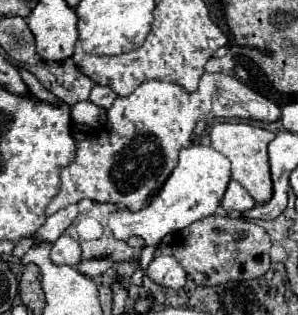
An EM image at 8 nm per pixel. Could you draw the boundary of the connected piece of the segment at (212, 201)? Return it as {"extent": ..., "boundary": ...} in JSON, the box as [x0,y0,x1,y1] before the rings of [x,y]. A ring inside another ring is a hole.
{"extent":[110,145,230,285],"boundary":[[[190,145],[186,149],[180,151],[180,161],[176,165],[176,169],[172,171],[172,175],[168,177],[168,181],[162,185],[160,193],[150,201],[148,207],[132,213],[128,209],[124,211],[116,211],[110,215],[110,229],[112,235],[116,239],[128,239],[132,235],[140,235],[146,245],[142,249],[142,259],[138,263],[138,269],[132,275],[132,283],[140,285],[142,277],[146,273],[146,267],[152,263],[154,253],[158,249],[158,243],[174,231],[182,231],[184,227],[188,227],[190,223],[204,219],[208,215],[214,215],[216,207],[222,201],[222,195],[226,191],[230,183],[230,161],[214,151],[212,147],[204,147],[204,145]]]}

